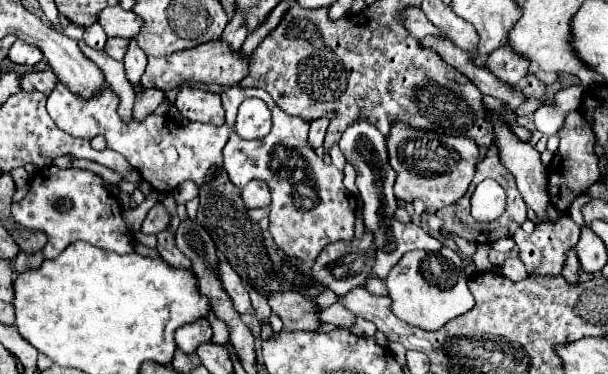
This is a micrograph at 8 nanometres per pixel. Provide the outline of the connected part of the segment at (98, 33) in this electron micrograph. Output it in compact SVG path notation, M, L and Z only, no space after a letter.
M95 22L93 26L85 28L85 32L89 32L89 46L95 48L95 50L101 50L105 46L105 40L107 40L107 34L103 32L103 28Z

